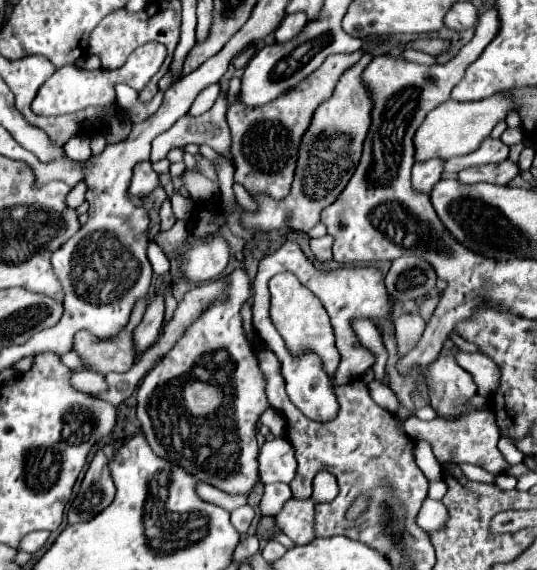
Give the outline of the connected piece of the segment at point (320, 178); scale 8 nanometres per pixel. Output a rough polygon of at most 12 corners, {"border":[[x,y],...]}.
{"border":[[344,71],[302,135],[290,195],[252,195],[244,229],[306,233],[362,155],[374,101]]}

